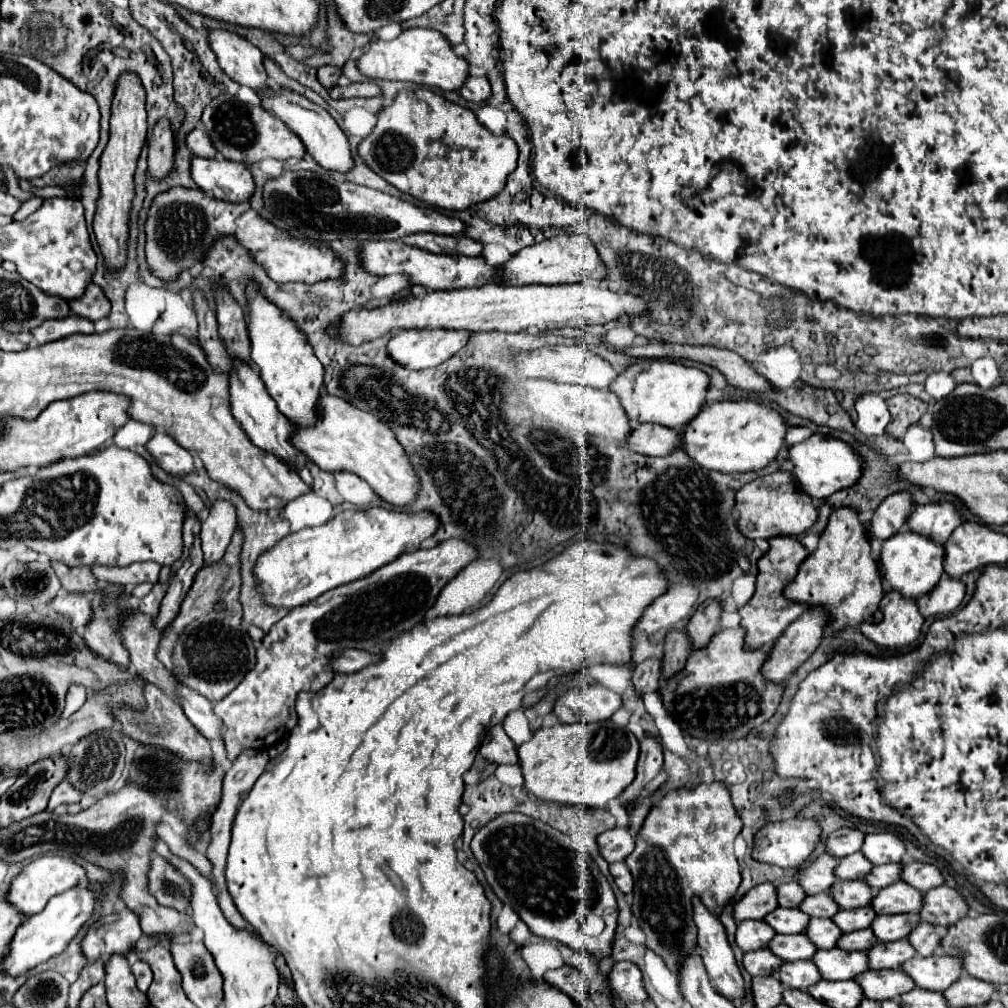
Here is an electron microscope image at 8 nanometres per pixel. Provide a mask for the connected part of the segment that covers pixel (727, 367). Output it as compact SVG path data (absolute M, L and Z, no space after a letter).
M666 345L666 349L672 351L672 357L678 359L690 359L698 363L706 363L710 367L716 367L722 371L730 385L748 389L748 391L770 391L770 381L758 375L738 353L710 347L710 345Z

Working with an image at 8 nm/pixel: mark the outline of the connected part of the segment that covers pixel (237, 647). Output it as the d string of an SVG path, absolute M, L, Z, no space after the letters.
M236 531L218 565L214 563L210 567L202 567L196 573L194 585L182 601L180 615L162 635L158 649L158 659L164 667L178 681L196 689L210 701L220 701L238 687L256 661L256 647L242 627L242 607L238 601L240 547L242 533Z

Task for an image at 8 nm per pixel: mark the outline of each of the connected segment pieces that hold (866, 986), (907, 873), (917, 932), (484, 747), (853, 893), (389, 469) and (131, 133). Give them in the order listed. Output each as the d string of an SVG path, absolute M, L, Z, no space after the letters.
M902 969L866 971L854 981L868 999L898 999L902 993L914 989L914 981Z
M902 863L902 881L906 881L908 885L912 885L914 889L918 889L920 893L926 893L938 885L944 883L942 873L934 867L934 865L926 865L926 863Z
M920 921L920 925L916 925L912 929L908 941L916 949L916 953L920 953L922 957L930 957L934 951L938 951L940 935L934 931L934 925Z
M494 725L488 729L482 745L480 745L480 755L496 765L516 765L518 763L518 753L514 741L504 733L502 725Z
M836 881L830 887L830 895L840 909L866 907L872 901L874 891L864 881Z
M322 391L318 401L318 421L312 427L294 427L296 433L290 437L290 441L296 443L296 449L312 459L320 469L356 473L374 489L376 495L396 507L408 505L414 499L418 491L418 479L410 467L406 451L402 445L398 445L396 435L374 415Z
M126 73L120 77L114 103L112 103L112 117L110 117L110 141L100 159L100 199L98 211L94 217L94 233L104 255L104 265L108 271L118 271L126 263L126 247L128 247L128 221L132 211L134 199L134 173L138 165L140 151L146 143L146 101L144 101L144 87L134 73Z

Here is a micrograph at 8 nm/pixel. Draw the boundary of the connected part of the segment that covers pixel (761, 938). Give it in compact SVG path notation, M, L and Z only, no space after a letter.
M742 921L738 923L738 931L736 931L736 945L742 951L756 951L768 945L770 937L774 937L774 929L770 925L766 925L766 921Z

